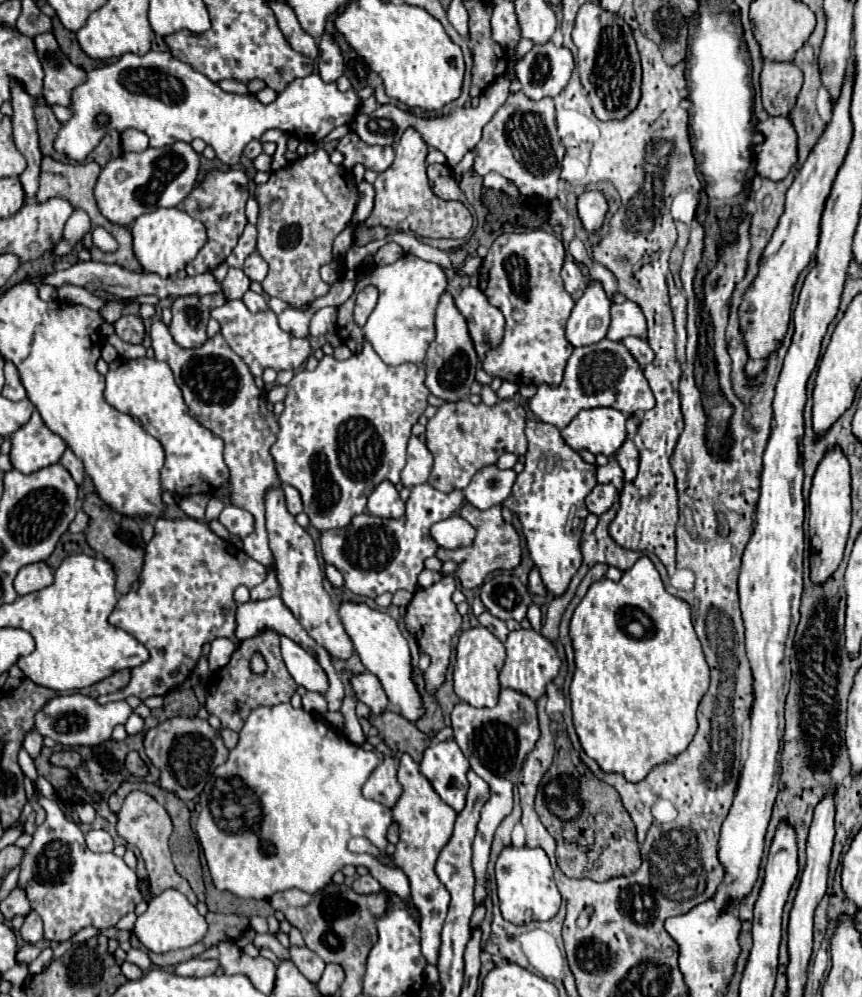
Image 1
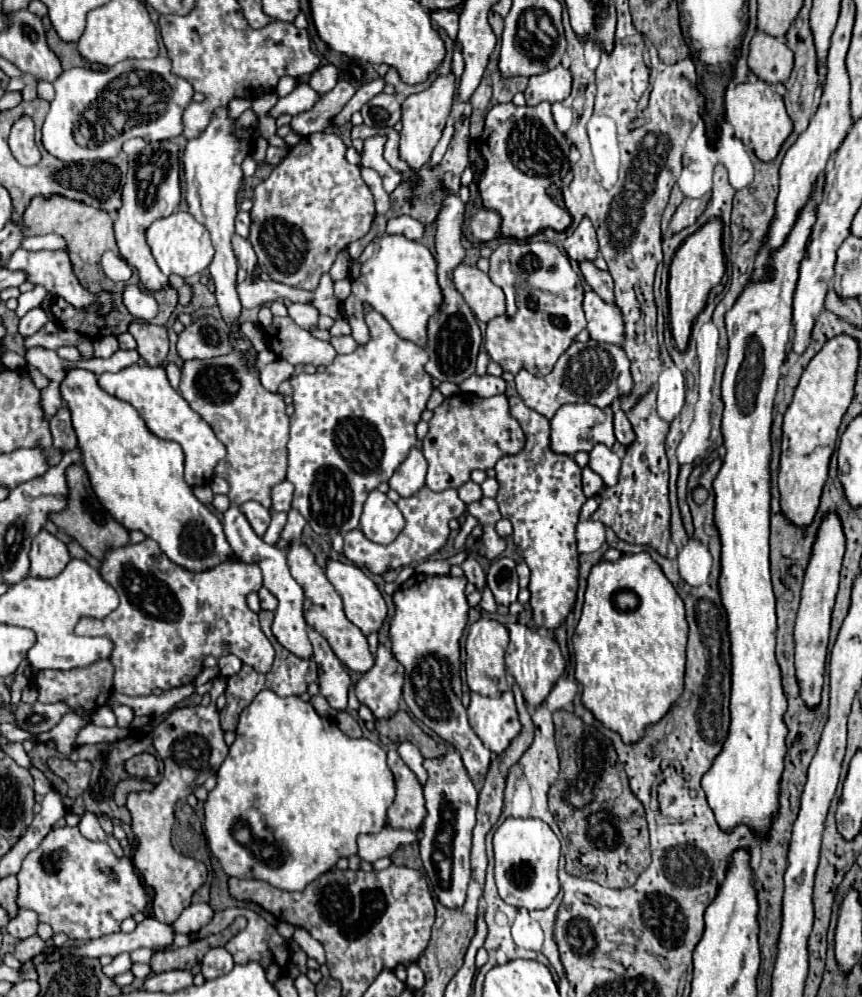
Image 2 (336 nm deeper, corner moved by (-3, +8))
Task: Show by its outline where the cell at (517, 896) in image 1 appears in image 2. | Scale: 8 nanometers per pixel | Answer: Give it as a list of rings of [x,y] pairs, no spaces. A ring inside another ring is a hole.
[[[505,819],[495,835],[495,881],[499,897],[525,909],[547,909],[559,893],[558,864],[561,855],[560,841],[547,823],[541,819]]]

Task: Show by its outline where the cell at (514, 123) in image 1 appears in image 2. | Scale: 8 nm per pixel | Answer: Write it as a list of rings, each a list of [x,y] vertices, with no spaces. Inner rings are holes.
[[[543,101],[535,107],[531,105],[523,105],[517,107],[513,103],[499,103],[495,105],[485,119],[485,129],[483,135],[475,141],[475,145],[479,147],[481,155],[487,161],[487,167],[479,179],[479,191],[481,191],[481,199],[483,205],[487,209],[493,209],[501,215],[501,233],[505,237],[515,237],[515,239],[529,239],[531,235],[535,235],[541,229],[555,229],[555,231],[565,231],[571,225],[571,215],[567,209],[557,207],[551,197],[547,195],[547,187],[553,181],[559,181],[567,175],[569,171],[569,141],[567,137],[557,129],[553,115],[551,115],[551,103]]]

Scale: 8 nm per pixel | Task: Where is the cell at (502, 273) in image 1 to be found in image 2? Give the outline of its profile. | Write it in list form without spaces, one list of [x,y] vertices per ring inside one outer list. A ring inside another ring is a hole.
[[[547,241],[501,243],[489,261],[489,277],[507,297],[507,313],[487,323],[485,351],[503,371],[511,371],[513,375],[521,369],[527,369],[535,377],[551,373],[557,359],[587,323],[581,309],[583,285],[579,285],[579,275],[557,245]]]

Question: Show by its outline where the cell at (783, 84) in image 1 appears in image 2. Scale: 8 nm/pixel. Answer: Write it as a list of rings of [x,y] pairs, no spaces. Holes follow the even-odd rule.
[[[757,31],[751,39],[749,69],[765,83],[785,83],[793,71],[793,55],[783,39]]]

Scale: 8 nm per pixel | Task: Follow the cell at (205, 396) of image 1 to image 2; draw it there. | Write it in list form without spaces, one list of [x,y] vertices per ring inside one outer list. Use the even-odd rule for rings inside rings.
[[[231,339],[231,353],[211,357],[211,359],[189,359],[181,367],[181,383],[179,393],[197,411],[213,429],[217,439],[227,447],[227,457],[215,467],[215,473],[223,477],[231,491],[229,499],[233,505],[241,505],[245,501],[257,501],[263,507],[271,509],[271,489],[285,481],[287,473],[287,443],[289,443],[289,417],[285,413],[283,395],[271,393],[263,389],[259,381],[257,355],[251,355],[251,367],[247,367],[247,359],[243,359],[243,351],[235,347],[235,339]]]

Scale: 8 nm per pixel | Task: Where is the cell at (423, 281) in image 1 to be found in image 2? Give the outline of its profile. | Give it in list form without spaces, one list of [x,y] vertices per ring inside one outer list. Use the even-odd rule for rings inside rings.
[[[383,235],[373,239],[350,269],[351,295],[343,301],[343,317],[353,329],[357,345],[369,341],[369,329],[363,317],[363,301],[369,301],[395,329],[401,339],[413,341],[419,347],[427,343],[427,321],[439,309],[443,295],[437,283],[437,267],[431,251],[417,241],[409,241],[401,235]]]

